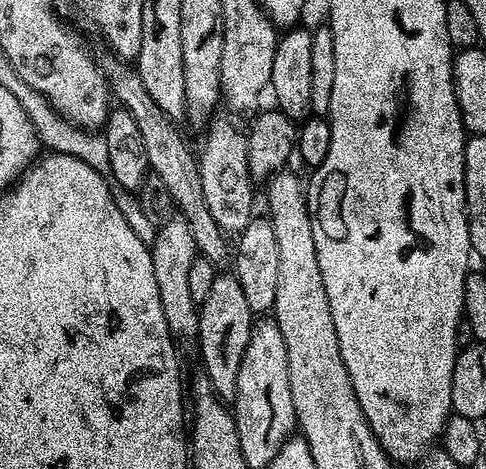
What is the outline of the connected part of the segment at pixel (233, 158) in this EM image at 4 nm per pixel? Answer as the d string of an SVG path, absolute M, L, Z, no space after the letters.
M215 116L205 126L206 134L202 137L202 146L197 146L198 174L204 187L204 199L208 203L208 211L212 211L212 219L216 219L218 226L227 234L237 235L250 222L255 212L254 188L256 188L256 182L250 176L246 133L238 130L229 121L231 120L229 116L226 116L227 118L217 117Z

